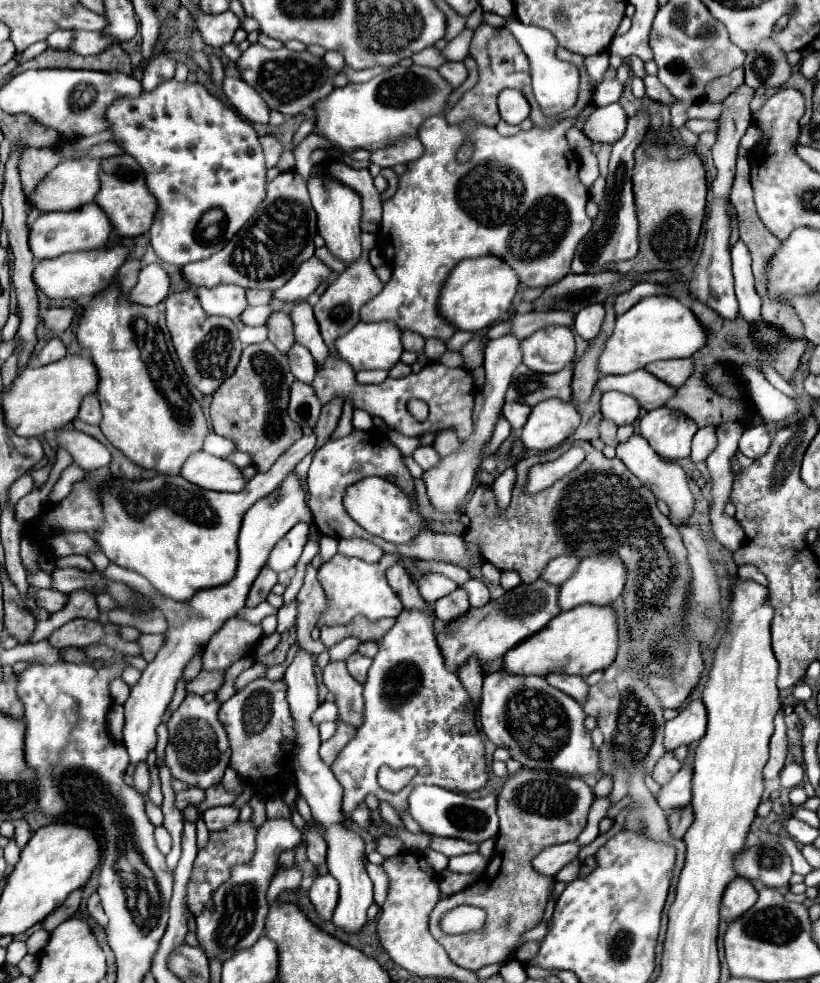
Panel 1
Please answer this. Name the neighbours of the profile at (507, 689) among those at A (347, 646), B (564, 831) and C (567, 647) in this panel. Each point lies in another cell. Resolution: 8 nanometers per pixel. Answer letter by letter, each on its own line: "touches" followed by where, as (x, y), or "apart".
A: apart
B: touches (553, 770)
C: touches (523, 675)

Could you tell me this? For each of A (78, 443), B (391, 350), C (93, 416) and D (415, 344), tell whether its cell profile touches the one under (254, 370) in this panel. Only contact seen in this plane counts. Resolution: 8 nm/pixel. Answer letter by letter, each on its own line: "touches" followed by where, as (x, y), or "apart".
A: apart
B: apart
C: apart
D: apart

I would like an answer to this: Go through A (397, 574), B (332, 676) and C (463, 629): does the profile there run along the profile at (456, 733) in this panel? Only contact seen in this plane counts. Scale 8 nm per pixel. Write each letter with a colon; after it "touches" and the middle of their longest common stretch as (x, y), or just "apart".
A: touches (414, 607)
B: touches (362, 706)
C: touches (441, 652)

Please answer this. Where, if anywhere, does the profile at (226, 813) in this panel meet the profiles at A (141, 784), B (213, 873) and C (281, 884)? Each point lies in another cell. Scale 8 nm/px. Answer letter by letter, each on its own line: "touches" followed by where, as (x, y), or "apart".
A: apart
B: touches (225, 827)
C: apart

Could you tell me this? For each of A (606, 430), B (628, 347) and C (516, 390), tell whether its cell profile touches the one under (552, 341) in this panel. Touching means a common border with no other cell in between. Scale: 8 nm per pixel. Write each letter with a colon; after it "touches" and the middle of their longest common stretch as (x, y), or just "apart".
A: apart
B: apart
C: touches (547, 373)

